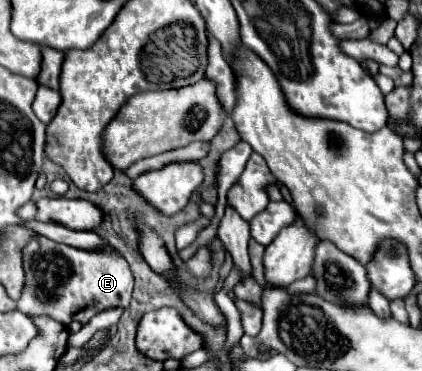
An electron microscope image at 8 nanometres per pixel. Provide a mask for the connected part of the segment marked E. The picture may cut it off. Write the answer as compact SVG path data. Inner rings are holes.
M34 233L34 237L22 247L22 259L26 283L16 301L16 311L28 317L46 315L62 325L70 325L72 321L86 325L94 315L110 307L126 309L130 305L134 277L116 249L110 253L90 253Z

